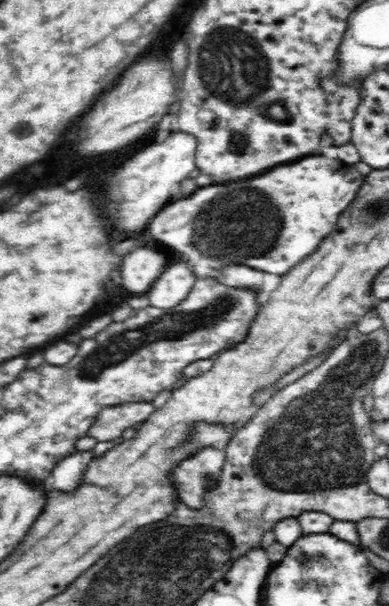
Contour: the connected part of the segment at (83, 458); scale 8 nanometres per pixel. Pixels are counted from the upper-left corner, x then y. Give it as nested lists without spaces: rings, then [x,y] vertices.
[[[92,450],[77,451],[69,457],[64,457],[45,479],[45,492],[75,492],[83,484],[83,473],[93,458],[95,455]]]

